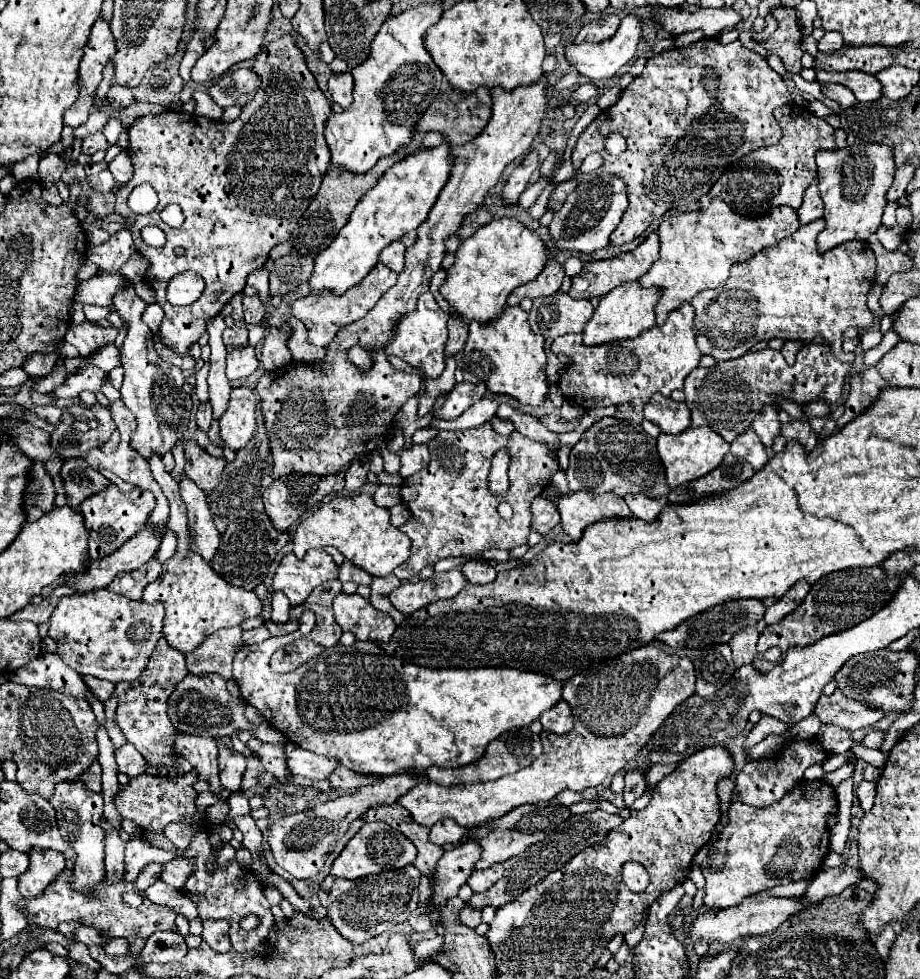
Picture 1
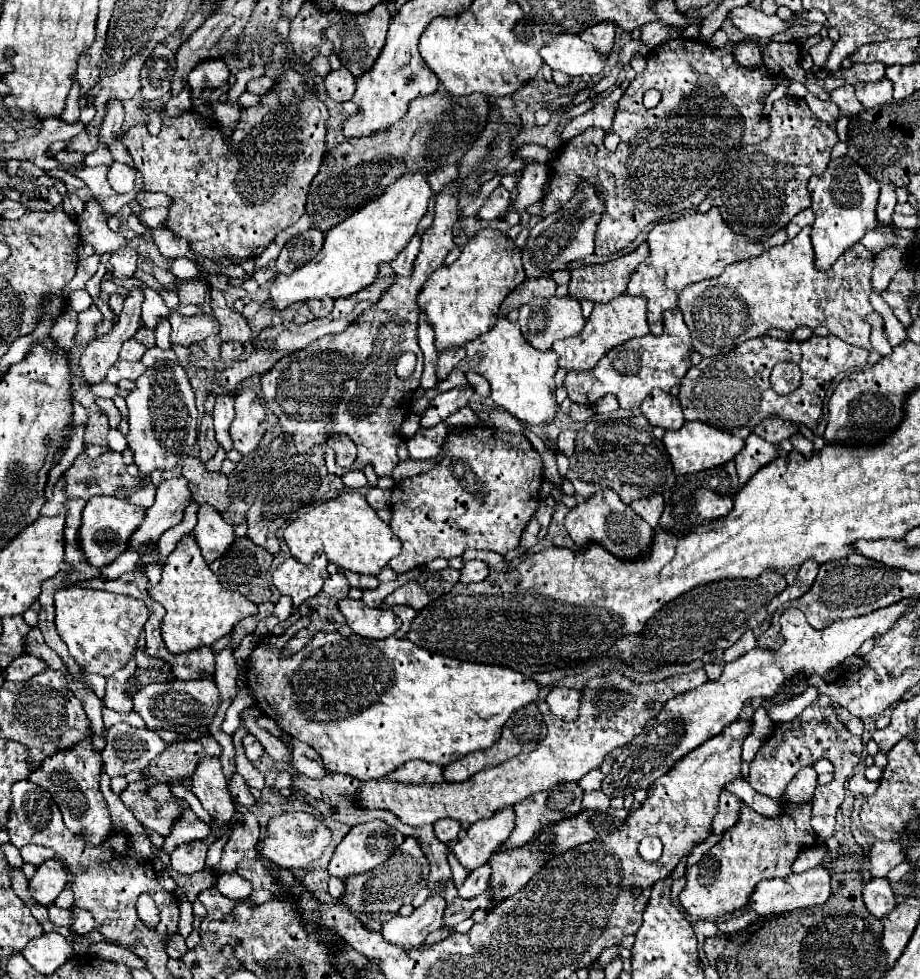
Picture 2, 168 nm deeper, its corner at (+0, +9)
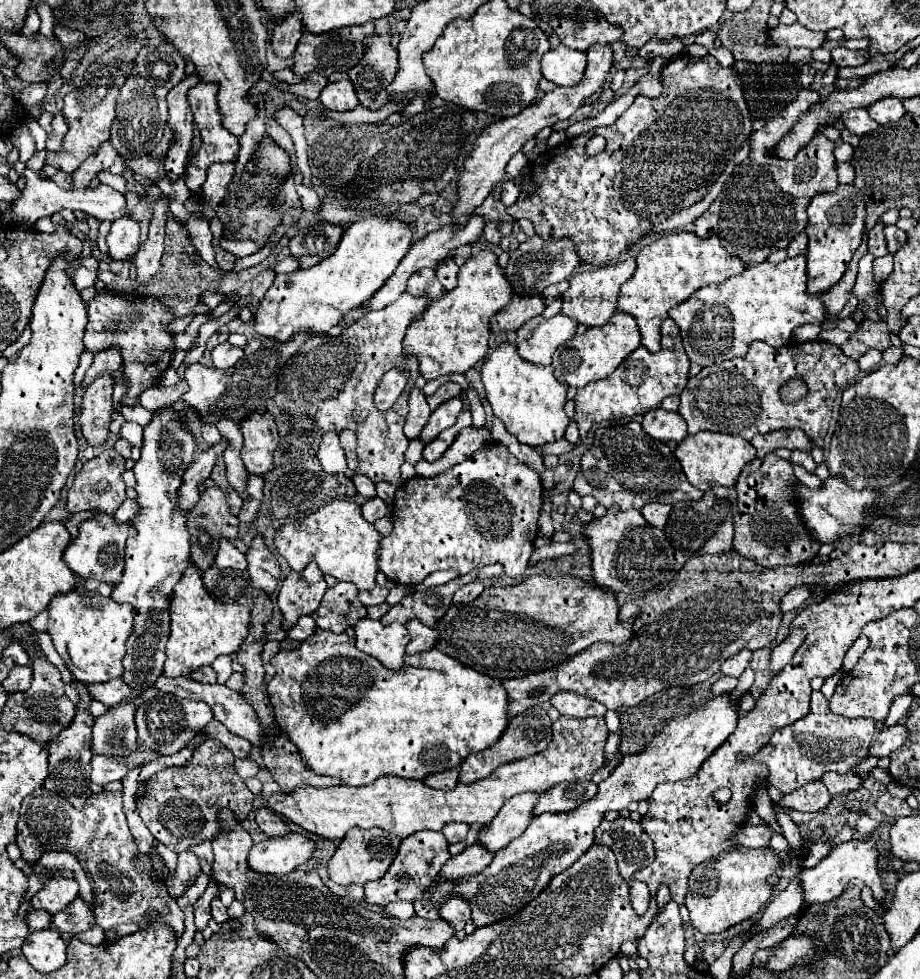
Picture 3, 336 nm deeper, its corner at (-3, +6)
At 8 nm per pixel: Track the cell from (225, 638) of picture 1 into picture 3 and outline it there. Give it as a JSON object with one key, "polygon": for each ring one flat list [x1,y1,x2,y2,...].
{"polygon":[[203,667,201,671,195,671,191,675,191,679,197,679,201,683,215,683,217,681,217,673,211,669,211,667]]}

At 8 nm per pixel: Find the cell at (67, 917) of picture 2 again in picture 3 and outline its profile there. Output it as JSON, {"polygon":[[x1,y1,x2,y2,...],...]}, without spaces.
{"polygon":[[29,909,25,921,29,925,29,931,41,931,41,929,47,929,49,927,49,919,51,919,49,913,37,911,37,909]]}

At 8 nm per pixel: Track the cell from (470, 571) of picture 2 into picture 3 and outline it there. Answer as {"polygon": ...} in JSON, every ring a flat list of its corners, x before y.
{"polygon":[[473,579,471,583,467,583,465,587,461,587,461,589,455,593,453,603,457,603,457,605,471,603,471,601,475,601,475,599,481,595,481,591,483,591,483,583,481,583,481,579]]}

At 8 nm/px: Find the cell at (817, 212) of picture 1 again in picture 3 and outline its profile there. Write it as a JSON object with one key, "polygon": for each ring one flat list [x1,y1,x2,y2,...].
{"polygon":[[803,231,801,235,797,235,797,237,789,243,789,247,787,247,787,255,789,255,789,257,805,255,805,249,807,249,807,235,805,235,805,231]]}

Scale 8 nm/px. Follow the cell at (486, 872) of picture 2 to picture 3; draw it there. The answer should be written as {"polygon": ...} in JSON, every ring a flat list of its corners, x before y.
{"polygon":[[449,899,441,907,439,915,451,925,453,931,461,931,469,921,469,903,465,903,465,899]]}

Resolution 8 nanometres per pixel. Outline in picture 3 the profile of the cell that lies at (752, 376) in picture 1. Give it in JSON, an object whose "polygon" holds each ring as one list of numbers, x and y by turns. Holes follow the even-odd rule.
{"polygon":[[827,341,795,343,779,349,769,347,767,343,753,343,745,357,713,363,691,377,681,393,679,413,689,425,689,435,699,431,719,431,741,435,751,441,759,433,799,427,809,439,817,439,825,437,829,429,831,407,839,389,851,383,857,375,857,361,845,357,837,345],[789,379,803,379,807,383,807,395,795,403,781,401,779,395,781,385]]}

